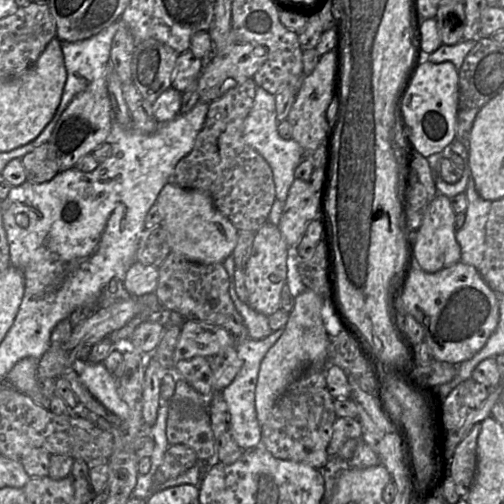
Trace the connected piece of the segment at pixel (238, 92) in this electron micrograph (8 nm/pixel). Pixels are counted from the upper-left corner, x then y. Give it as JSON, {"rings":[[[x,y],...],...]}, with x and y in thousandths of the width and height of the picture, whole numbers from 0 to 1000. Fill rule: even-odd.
{"rings":[[[494,155],[415,206],[407,244],[389,272],[381,298],[351,323],[333,355],[333,363],[365,375],[393,375],[415,381],[427,413],[448,429],[472,458],[508,460],[520,450],[530,440],[548,395],[536,327],[510,300],[484,282],[480,270],[484,240],[504,206],[508,175],[510,169],[502,155]]]}

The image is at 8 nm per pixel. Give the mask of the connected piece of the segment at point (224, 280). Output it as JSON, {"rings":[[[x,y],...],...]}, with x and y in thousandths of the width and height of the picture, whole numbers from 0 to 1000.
{"rings":[[[337,498],[313,530],[308,577],[319,607],[359,623],[367,635],[397,635],[450,653],[468,673],[490,673],[492,653],[454,581],[454,548],[442,522],[383,520]]]}

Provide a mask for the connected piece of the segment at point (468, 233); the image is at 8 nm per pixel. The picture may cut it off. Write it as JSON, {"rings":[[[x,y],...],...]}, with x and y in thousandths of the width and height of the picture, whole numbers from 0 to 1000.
{"rings":[[[903,276],[889,292],[893,292],[897,302],[913,308],[923,319],[925,327],[919,333],[919,347],[915,355],[901,365],[879,359],[867,343],[861,343],[865,373],[871,385],[877,385],[889,393],[899,393],[901,389],[923,381],[927,391],[927,413],[923,419],[925,433],[917,452],[905,460],[905,476],[915,492],[913,520],[931,524],[948,534],[958,518],[964,494],[964,444],[976,401],[958,395],[944,379],[942,363],[935,351],[933,333],[929,329],[929,294],[925,284]]]}

